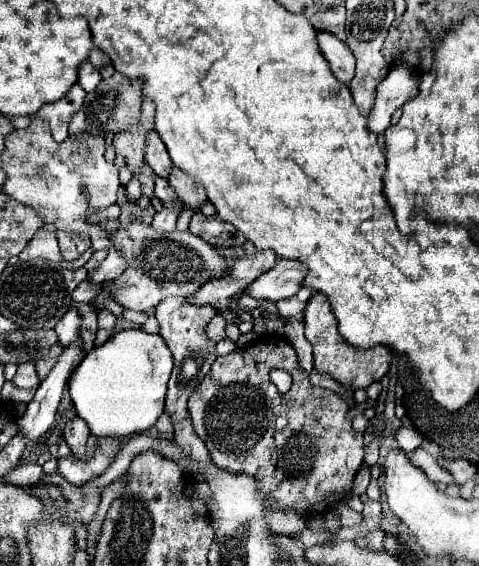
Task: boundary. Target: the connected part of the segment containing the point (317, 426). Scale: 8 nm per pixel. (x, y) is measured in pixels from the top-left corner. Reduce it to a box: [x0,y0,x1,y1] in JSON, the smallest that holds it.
[189,334,365,516]

